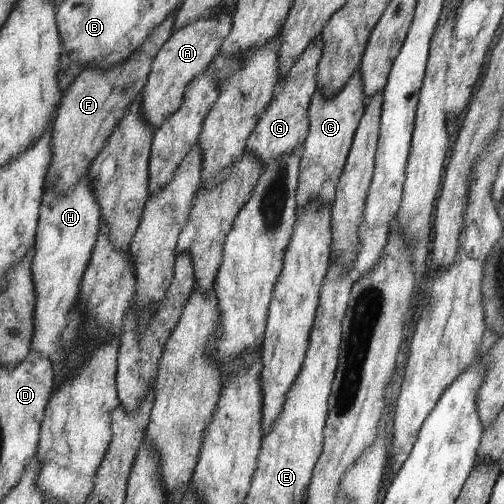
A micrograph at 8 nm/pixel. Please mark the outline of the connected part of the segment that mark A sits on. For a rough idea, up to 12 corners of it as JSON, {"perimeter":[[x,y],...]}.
{"perimeter":[[221,16],[175,30],[141,102],[155,132],[185,104],[232,28]]}

